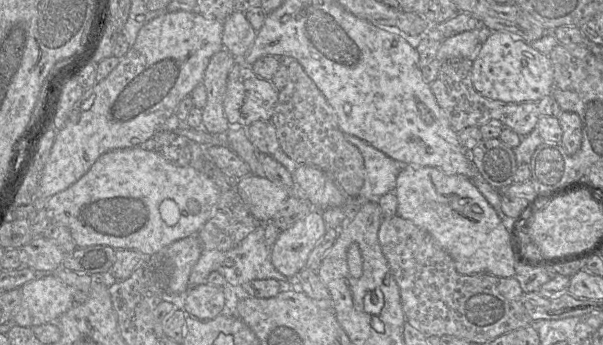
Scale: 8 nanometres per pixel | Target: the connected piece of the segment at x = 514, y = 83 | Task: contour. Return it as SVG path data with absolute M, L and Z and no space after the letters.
M492 31L472 58L472 83L483 97L504 103L535 102L552 93L553 66L548 55L508 32Z

